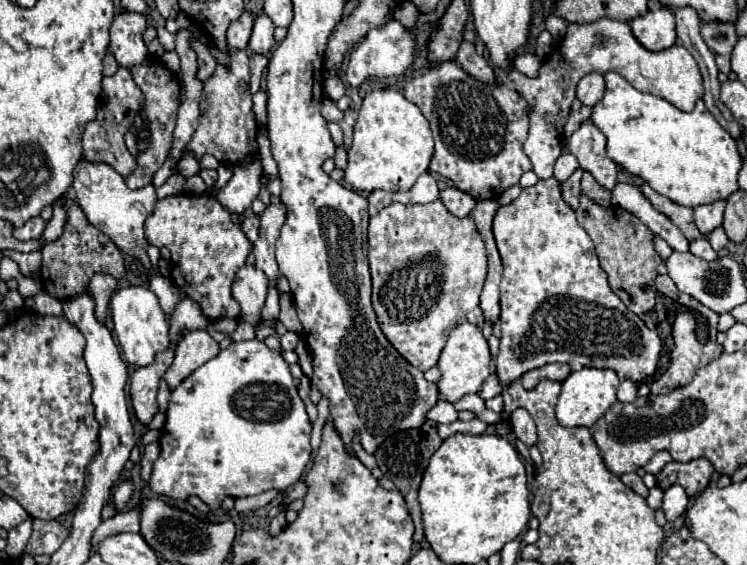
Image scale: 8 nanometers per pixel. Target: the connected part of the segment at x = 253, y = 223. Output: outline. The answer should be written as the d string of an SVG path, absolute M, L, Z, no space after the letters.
M255 215L255 217L245 219L245 221L241 223L241 229L243 229L243 233L247 235L247 239L249 239L251 243L255 243L255 239L259 237L259 217Z

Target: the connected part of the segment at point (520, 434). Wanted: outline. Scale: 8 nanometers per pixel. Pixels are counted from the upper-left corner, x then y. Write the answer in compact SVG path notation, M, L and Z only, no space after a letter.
M515 409L511 413L511 425L513 425L513 431L517 435L519 441L523 441L527 447L535 445L537 443L537 431L535 431L535 423L531 419L531 415L525 411L525 409Z

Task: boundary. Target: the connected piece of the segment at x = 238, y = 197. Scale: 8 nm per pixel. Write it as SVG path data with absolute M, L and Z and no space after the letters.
M257 157L247 159L243 167L233 167L231 181L221 191L217 191L215 197L229 213L243 215L243 211L249 209L251 203L257 199L261 171L261 161Z

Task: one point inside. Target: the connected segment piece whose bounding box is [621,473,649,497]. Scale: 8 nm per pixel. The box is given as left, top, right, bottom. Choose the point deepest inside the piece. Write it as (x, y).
(632, 480)

